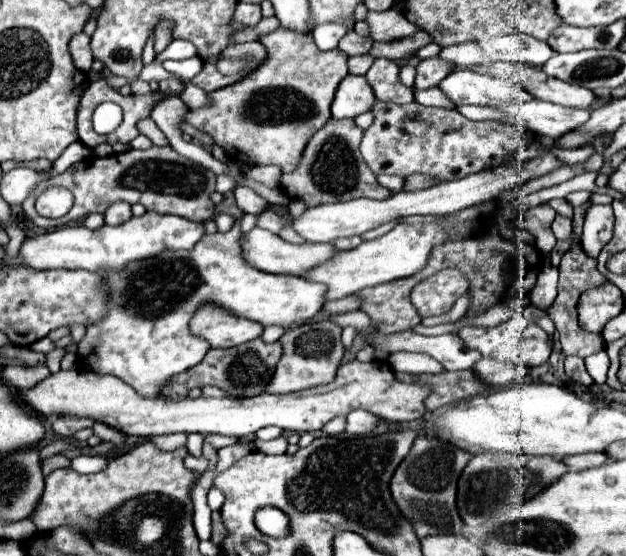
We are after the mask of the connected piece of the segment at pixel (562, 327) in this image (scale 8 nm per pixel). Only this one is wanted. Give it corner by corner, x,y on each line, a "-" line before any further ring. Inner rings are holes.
572,246
564,256
562,256
562,262
560,262
560,280
558,280
558,296
554,300
554,304
550,306
550,310
546,310
546,314
552,318
554,326
556,326
556,332
558,332
558,338
560,338
560,344
562,344
562,352
566,356
580,356
580,358
586,358
598,350
604,348
604,340
600,334
590,334
586,330
582,330
578,326
578,312
576,312
576,302
580,298
582,292
594,288
594,286
600,286
606,282
606,278
602,278
602,274
598,274
596,270
596,260
594,258
586,258
586,254
580,250
580,246

